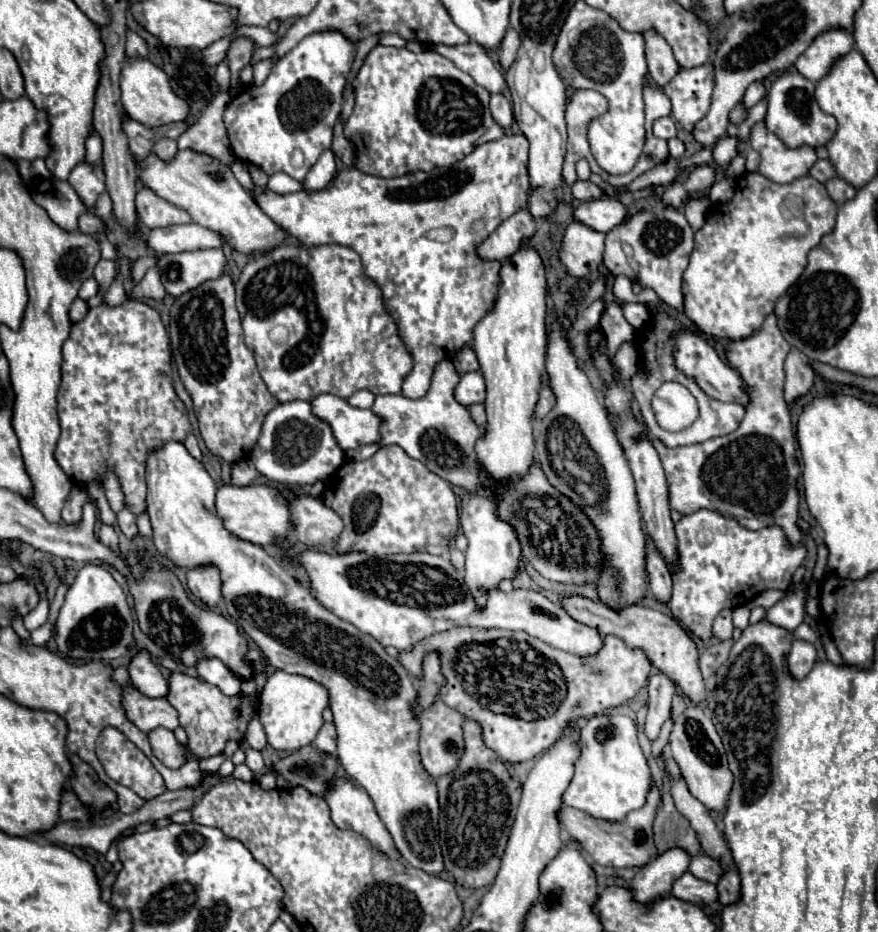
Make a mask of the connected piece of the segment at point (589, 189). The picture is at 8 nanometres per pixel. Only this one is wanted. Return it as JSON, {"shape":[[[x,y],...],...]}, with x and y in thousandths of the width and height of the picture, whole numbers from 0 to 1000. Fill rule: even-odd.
{"shape":[[[656,193],[656,195],[651,197],[651,208],[654,208],[654,212],[661,215],[661,217],[690,210],[688,204],[686,204],[683,200],[679,200],[677,195],[672,195],[672,193]]]}

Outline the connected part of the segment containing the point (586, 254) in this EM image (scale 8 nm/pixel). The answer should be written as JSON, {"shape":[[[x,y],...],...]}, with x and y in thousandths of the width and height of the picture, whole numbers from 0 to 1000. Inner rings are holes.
{"shape":[[[651,238],[638,260],[636,277],[647,296],[665,298],[686,283],[688,251],[661,238]]]}

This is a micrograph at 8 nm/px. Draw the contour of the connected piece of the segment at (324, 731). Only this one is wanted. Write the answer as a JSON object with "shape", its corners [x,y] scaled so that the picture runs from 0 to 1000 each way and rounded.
{"shape":[[[369,775],[358,798],[367,805],[367,807],[380,807],[383,805],[383,781],[376,775]]]}

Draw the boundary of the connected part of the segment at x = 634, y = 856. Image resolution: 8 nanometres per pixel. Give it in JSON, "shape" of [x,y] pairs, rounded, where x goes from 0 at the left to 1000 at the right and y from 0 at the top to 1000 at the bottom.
{"shape":[[[743,837],[743,845],[738,850],[738,858],[736,858],[733,867],[718,871],[711,880],[706,880],[706,884],[692,884],[692,880],[679,880],[677,876],[670,876],[667,871],[642,865],[642,867],[638,867],[638,886],[681,927],[697,929],[697,931],[733,929],[736,925],[740,925],[747,918],[747,910],[745,910],[745,901],[743,901],[743,880],[745,880],[749,861],[752,861],[752,848],[749,848],[747,839]]]}

